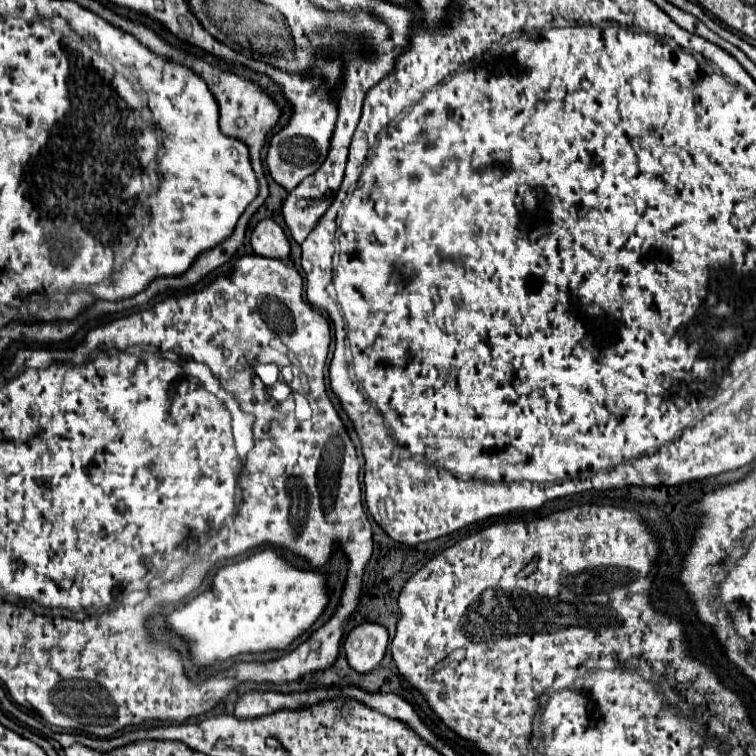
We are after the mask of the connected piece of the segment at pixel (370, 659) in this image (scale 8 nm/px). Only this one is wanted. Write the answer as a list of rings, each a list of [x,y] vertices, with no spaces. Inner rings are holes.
[[[369,621],[359,623],[345,639],[345,653],[349,665],[359,673],[373,671],[385,655],[387,641],[389,633],[383,625]]]

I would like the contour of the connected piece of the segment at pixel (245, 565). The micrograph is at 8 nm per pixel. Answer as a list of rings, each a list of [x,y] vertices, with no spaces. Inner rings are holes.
[[[273,549],[255,551],[251,557],[229,563],[217,571],[211,587],[191,599],[187,605],[177,607],[167,615],[167,627],[183,635],[191,643],[191,657],[197,667],[213,665],[241,653],[261,653],[269,649],[287,649],[293,639],[307,631],[327,605],[325,575],[319,571],[299,571],[281,559]]]

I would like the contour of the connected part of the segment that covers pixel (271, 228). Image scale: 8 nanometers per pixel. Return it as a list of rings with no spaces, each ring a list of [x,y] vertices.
[[[261,219],[257,223],[257,227],[251,233],[251,247],[261,257],[289,257],[289,241],[283,229],[271,219]]]

